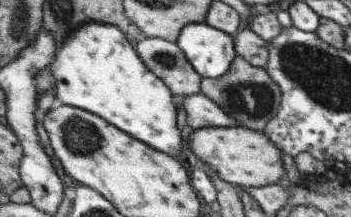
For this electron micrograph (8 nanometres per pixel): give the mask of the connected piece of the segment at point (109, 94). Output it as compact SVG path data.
M99 21L84 22L68 34L68 39L57 51L51 68L55 77L54 95L64 104L102 116L112 125L155 147L158 151L180 157L184 139L182 139L182 131L178 129L176 119L178 119L179 108L174 105L171 88L144 63L139 56L139 51L132 47L132 42L116 24Z

